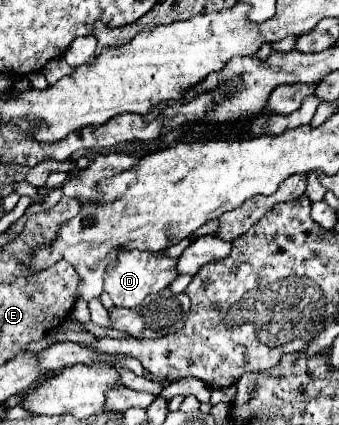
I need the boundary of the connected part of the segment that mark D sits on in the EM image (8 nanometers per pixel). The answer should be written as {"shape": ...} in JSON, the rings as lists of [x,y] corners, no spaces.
{"shape":[[[138,249],[134,251],[120,251],[118,263],[108,265],[104,273],[104,291],[112,297],[116,307],[138,307],[142,299],[150,293],[158,293],[178,277],[176,271],[176,259],[170,259],[162,253],[150,253],[142,255]]]}

